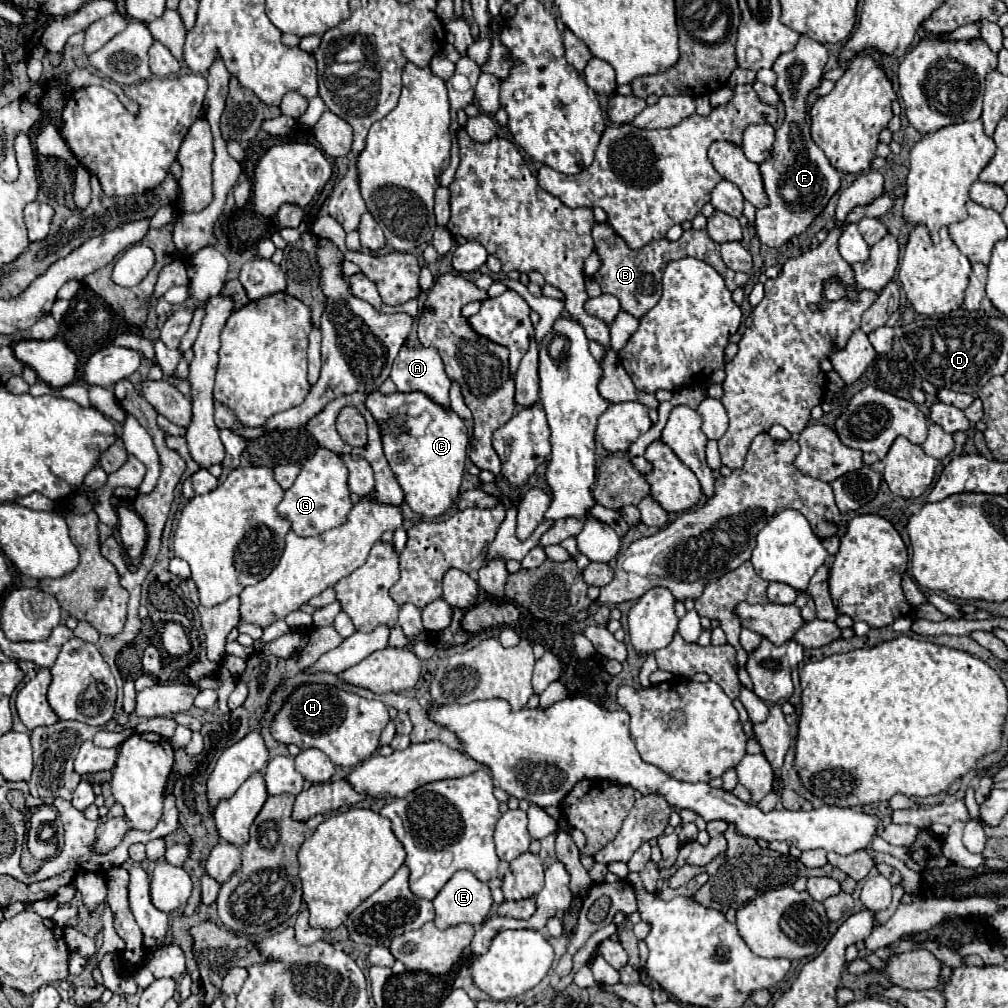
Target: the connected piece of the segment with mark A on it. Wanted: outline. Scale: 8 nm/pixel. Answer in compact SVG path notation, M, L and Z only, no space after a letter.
M403 346L391 370L397 392L423 392L435 404L449 408L451 380L443 370L443 362L435 348Z

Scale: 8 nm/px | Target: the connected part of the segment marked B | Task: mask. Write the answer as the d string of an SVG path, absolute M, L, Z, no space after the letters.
M597 224L593 228L593 240L595 240L595 250L597 254L601 256L601 262L603 266L595 272L595 280L597 284L601 286L601 290L605 294L613 294L619 298L621 302L621 310L623 312L629 312L631 316L635 318L643 318L661 298L661 276L663 276L663 270L669 262L673 260L681 260L681 258L697 258L705 264L709 264L711 268L717 270L717 274L725 280L725 286L733 292L735 288L739 286L745 286L749 276L743 274L743 272L733 272L729 268L725 268L721 256L719 256L719 244L711 240L711 236L705 232L705 230L687 230L683 232L683 236L677 240L677 242L671 242L667 238L663 240L655 240L655 242L649 242L647 246L643 248L637 248L637 250L631 250L623 238L619 238L613 228L609 224Z

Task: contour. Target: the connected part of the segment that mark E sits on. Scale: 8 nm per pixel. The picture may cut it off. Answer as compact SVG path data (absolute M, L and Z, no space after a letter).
M459 870L451 876L451 880L441 888L441 892L435 896L433 900L433 906L435 906L435 926L445 930L445 928L451 928L451 926L457 926L457 924L473 924L473 926L481 926L485 922L485 918L489 916L489 910L491 910L491 892L489 892L489 886L481 880L477 880L469 870Z

